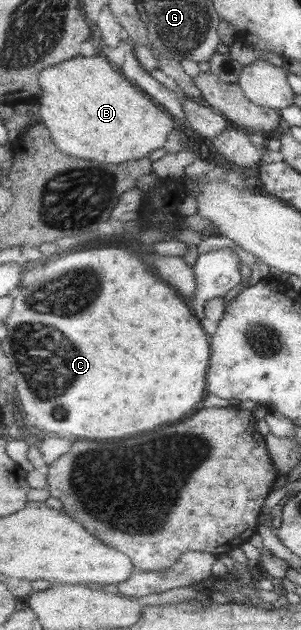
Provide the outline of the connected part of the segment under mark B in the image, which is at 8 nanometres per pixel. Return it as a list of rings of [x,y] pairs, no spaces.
[[[101,54],[91,58],[77,56],[63,64],[43,70],[40,75],[43,96],[39,99],[37,119],[49,128],[57,146],[73,156],[119,164],[145,158],[159,148],[165,148],[169,134],[175,130],[171,114],[123,76],[121,69],[114,66]]]

